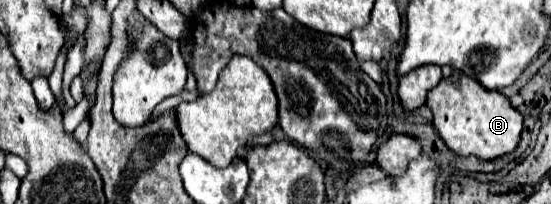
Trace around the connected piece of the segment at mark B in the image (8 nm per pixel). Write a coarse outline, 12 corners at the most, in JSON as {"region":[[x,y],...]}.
{"region":[[457,72],[427,98],[459,156],[513,152],[523,116],[497,90]]}

